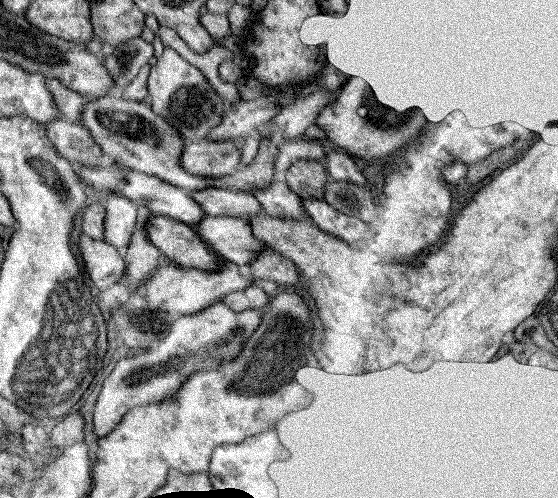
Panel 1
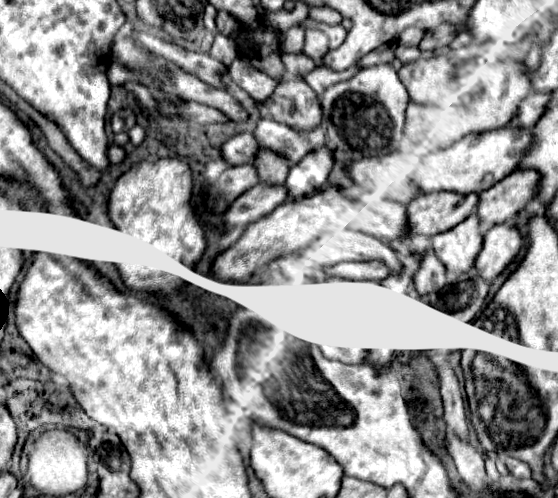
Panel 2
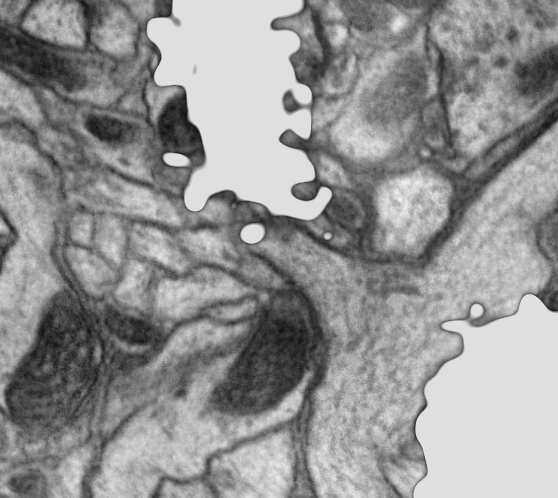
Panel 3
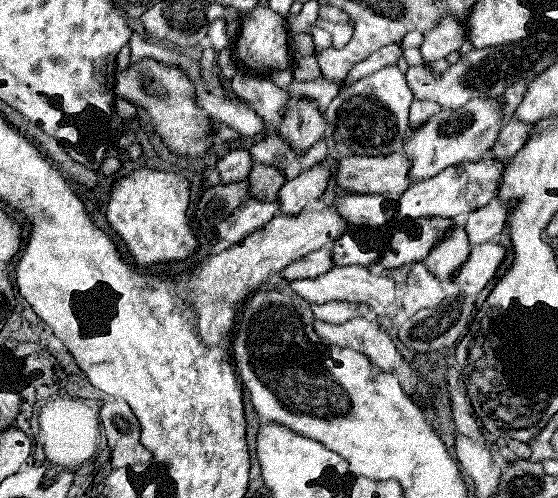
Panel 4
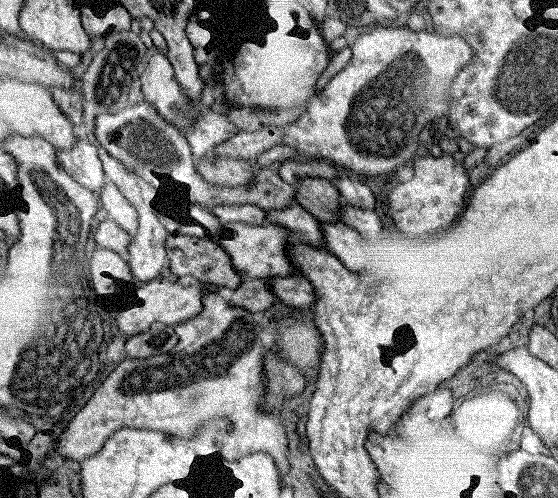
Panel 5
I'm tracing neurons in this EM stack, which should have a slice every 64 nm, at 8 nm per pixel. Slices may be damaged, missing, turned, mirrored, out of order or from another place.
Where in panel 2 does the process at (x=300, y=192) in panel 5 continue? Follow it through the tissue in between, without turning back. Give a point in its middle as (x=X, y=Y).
(x=273, y=169)

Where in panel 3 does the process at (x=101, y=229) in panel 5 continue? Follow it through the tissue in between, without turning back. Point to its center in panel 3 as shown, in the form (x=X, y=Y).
(x=79, y=224)

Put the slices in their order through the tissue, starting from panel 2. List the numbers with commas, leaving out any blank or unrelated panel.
2, 4, 3, 1, 5

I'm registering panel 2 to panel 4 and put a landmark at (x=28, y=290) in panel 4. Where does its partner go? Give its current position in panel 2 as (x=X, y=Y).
(x=18, y=321)

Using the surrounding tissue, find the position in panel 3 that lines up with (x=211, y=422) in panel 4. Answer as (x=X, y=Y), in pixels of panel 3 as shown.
(x=346, y=422)

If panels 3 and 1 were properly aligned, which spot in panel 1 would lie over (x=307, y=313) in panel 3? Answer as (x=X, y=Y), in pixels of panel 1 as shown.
(x=312, y=304)

